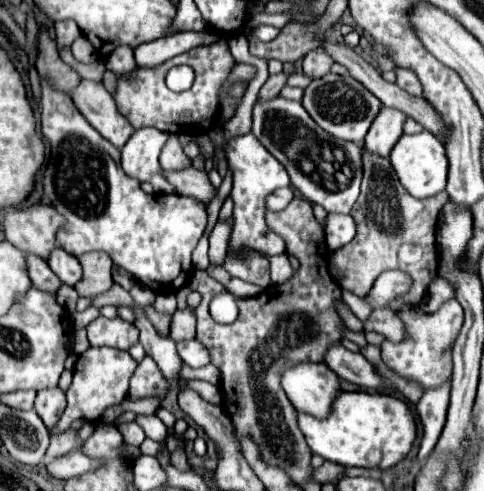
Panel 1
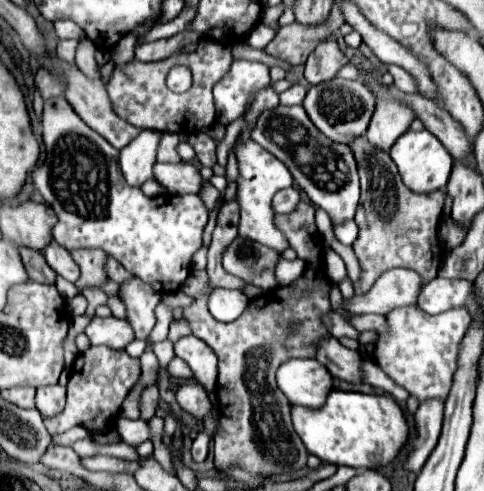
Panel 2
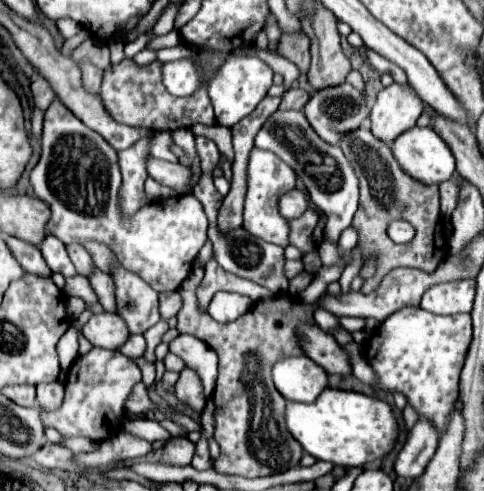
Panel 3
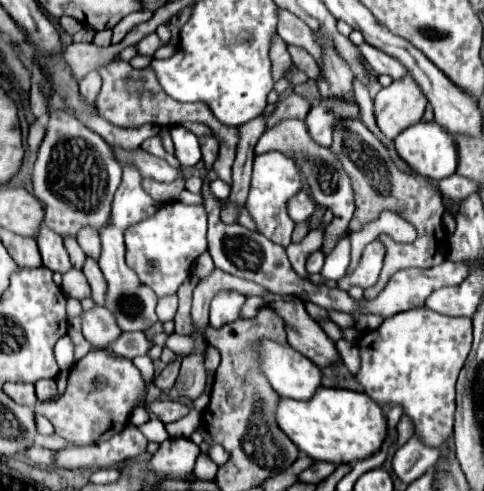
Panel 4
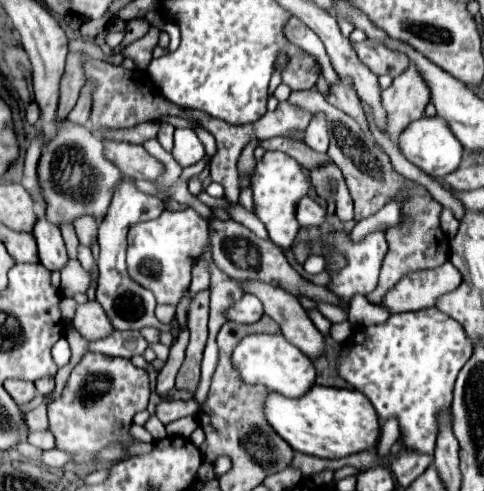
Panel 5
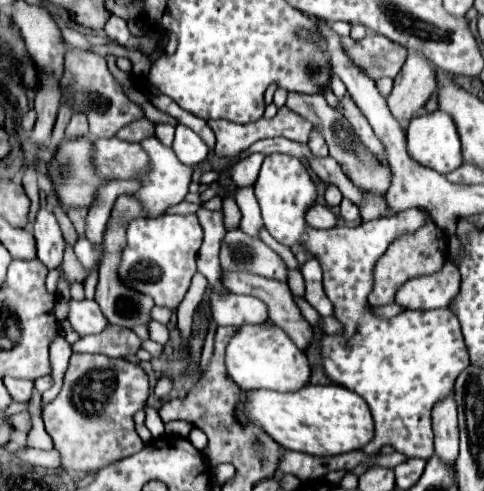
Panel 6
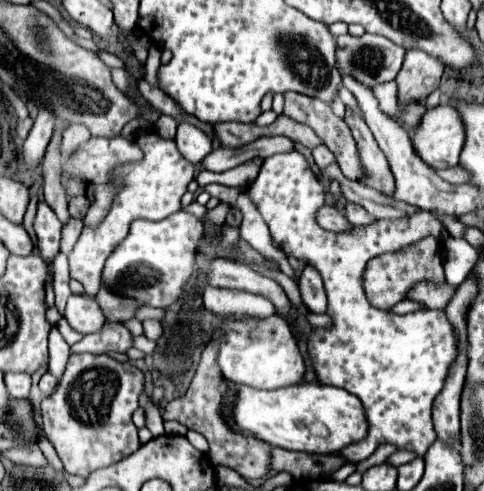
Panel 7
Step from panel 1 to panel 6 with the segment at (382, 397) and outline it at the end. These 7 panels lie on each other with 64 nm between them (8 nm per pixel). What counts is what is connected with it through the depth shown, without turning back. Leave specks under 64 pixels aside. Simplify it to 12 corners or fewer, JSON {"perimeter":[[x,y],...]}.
{"perimeter":[[344,386],[256,390],[246,414],[286,450],[336,456],[374,436]]}

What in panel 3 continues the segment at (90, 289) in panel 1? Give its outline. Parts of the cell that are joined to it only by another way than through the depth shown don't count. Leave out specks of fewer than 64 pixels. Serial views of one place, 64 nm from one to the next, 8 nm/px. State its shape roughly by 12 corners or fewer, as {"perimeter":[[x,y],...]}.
{"perimeter":[[70,244],[70,260],[78,274],[92,276],[94,262],[80,244]]}

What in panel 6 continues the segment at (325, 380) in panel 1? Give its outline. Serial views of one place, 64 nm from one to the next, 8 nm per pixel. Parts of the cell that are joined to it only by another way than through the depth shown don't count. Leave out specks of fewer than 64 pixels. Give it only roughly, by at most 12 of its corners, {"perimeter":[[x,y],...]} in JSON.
{"perimeter":[[244,324],[226,368],[244,388],[294,392],[306,354],[278,328]]}

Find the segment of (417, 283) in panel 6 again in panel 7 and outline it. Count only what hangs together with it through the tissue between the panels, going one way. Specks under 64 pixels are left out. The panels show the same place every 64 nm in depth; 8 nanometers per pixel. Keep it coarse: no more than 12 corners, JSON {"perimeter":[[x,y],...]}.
{"perimeter":[[448,282],[416,284],[408,292],[426,308],[446,308],[456,288]]}

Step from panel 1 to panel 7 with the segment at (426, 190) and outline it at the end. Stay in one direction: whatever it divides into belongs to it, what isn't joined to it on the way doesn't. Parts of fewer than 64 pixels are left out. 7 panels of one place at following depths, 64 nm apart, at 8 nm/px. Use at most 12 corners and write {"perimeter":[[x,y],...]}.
{"perimeter":[[426,110],[412,130],[418,156],[434,170],[458,166],[460,114]]}

